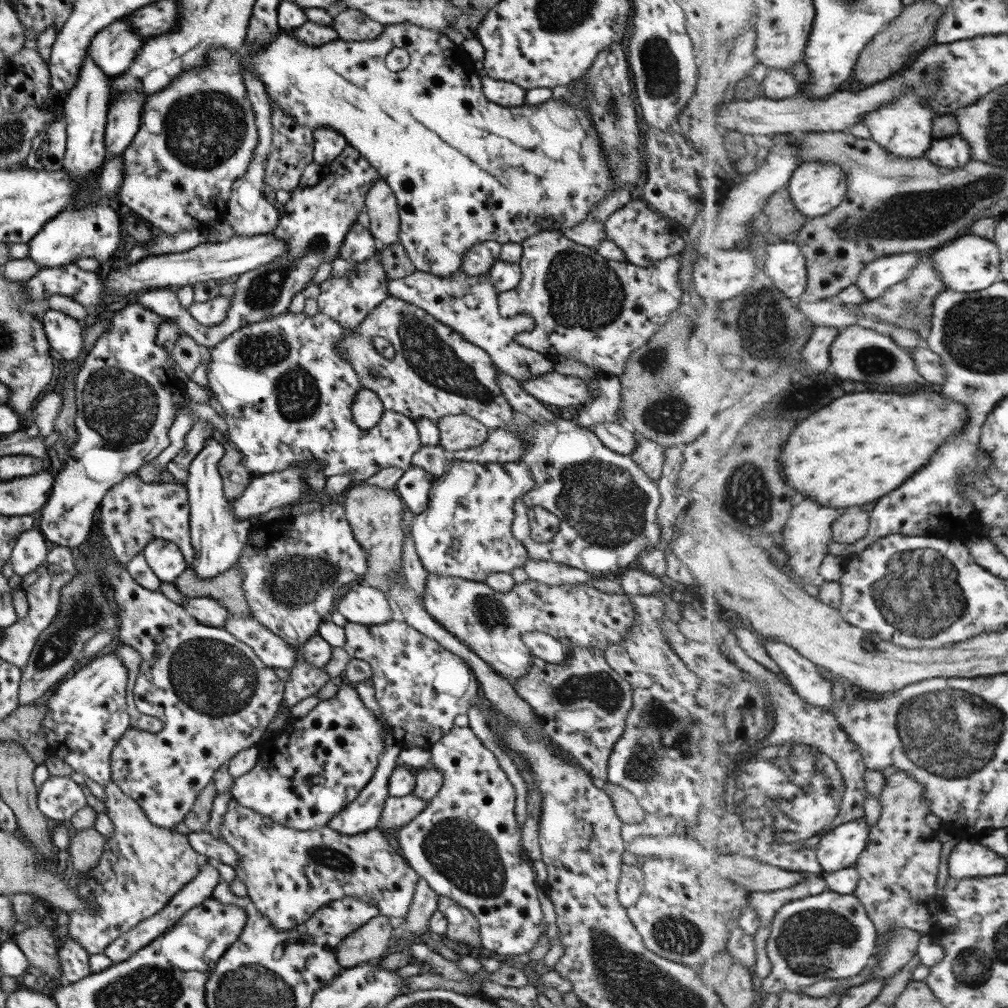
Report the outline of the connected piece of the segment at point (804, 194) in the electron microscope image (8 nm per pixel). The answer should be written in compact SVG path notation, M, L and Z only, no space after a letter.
M803 162L796 170L787 187L796 207L810 219L830 213L840 206L848 194L850 180L841 165L825 162Z

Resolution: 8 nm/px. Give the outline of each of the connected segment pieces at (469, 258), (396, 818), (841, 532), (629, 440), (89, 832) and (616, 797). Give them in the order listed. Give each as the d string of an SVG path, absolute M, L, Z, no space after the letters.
M495 241L473 243L463 253L460 270L469 276L487 272L490 266L498 260L501 245Z
M411 794L403 797L388 796L385 798L376 824L377 832L382 834L382 830L391 830L407 824L425 807L427 807L427 801L423 802Z
M866 511L849 512L842 514L833 523L834 541L847 545L854 545L858 540L865 538L870 529L870 516Z
M605 422L593 425L591 432L605 448L621 455L631 454L637 443L631 429L617 423Z
M93 827L73 832L67 852L74 871L84 872L94 867L101 857L105 842Z
M607 781L602 782L600 787L605 791L605 795L611 799L615 815L619 821L625 824L643 822L646 813L636 802L633 794L630 794L625 788L615 786Z

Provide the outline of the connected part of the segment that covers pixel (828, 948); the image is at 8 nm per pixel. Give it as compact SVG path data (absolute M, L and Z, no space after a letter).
M825 889L822 893L789 901L775 920L772 935L768 940L768 955L772 960L771 974L762 981L762 996L781 991L799 992L798 988L820 983L825 979L852 979L867 968L870 959L877 953L878 932L868 915L864 902L855 894L842 895Z

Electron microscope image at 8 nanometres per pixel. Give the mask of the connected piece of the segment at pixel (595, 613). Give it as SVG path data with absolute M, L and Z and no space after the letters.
M427 573L422 606L437 624L458 638L473 654L484 660L511 685L532 665L532 654L520 640L524 632L548 634L566 647L584 646L605 652L608 646L623 642L627 638L628 630L636 624L634 621L636 612L630 595L601 592L587 583L563 583L559 586L551 586L527 579L522 583L514 582L507 592L499 594L484 582Z

